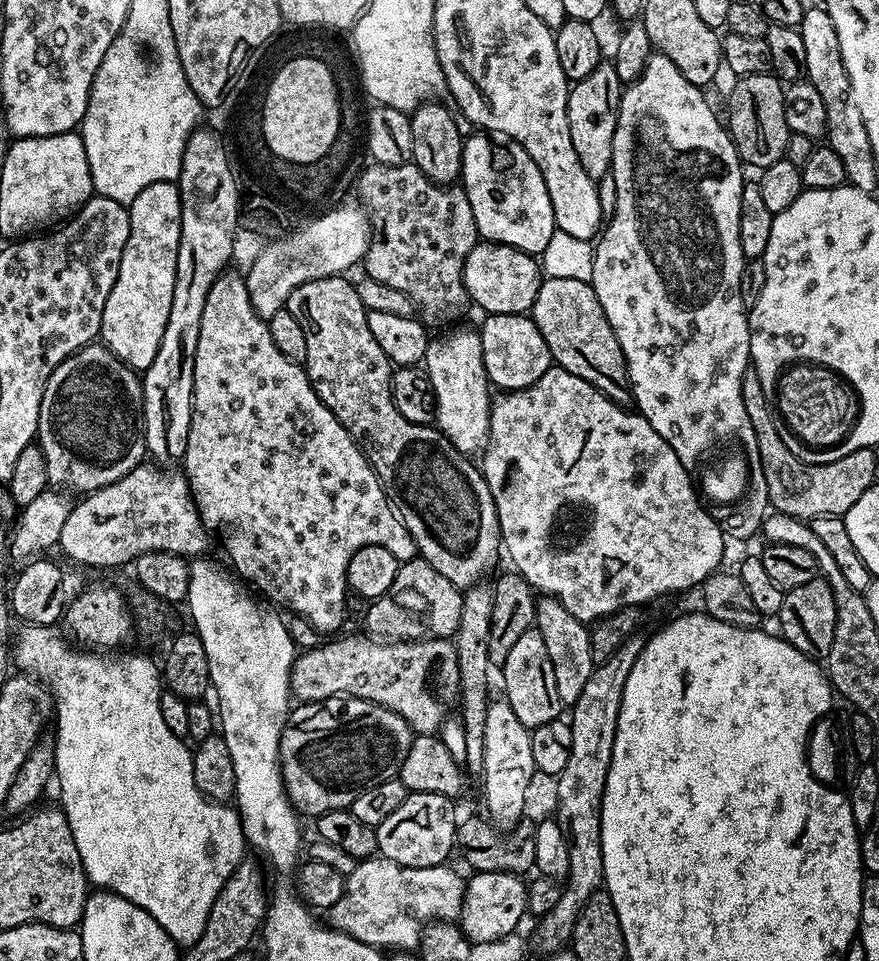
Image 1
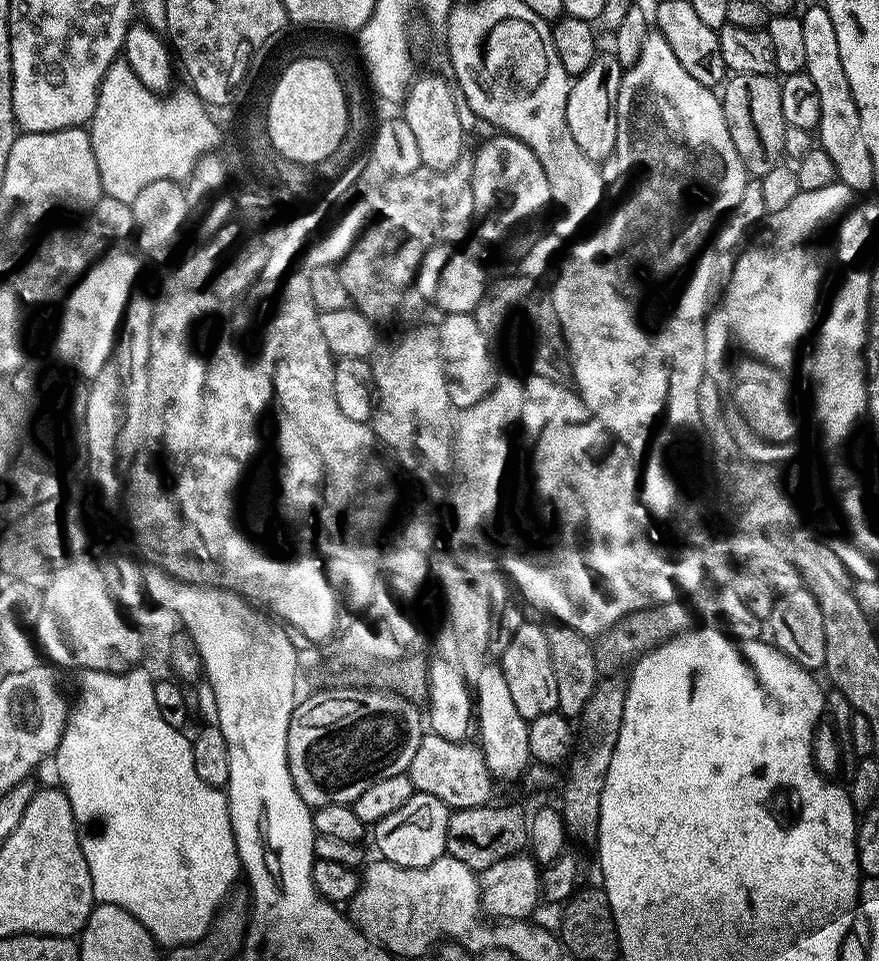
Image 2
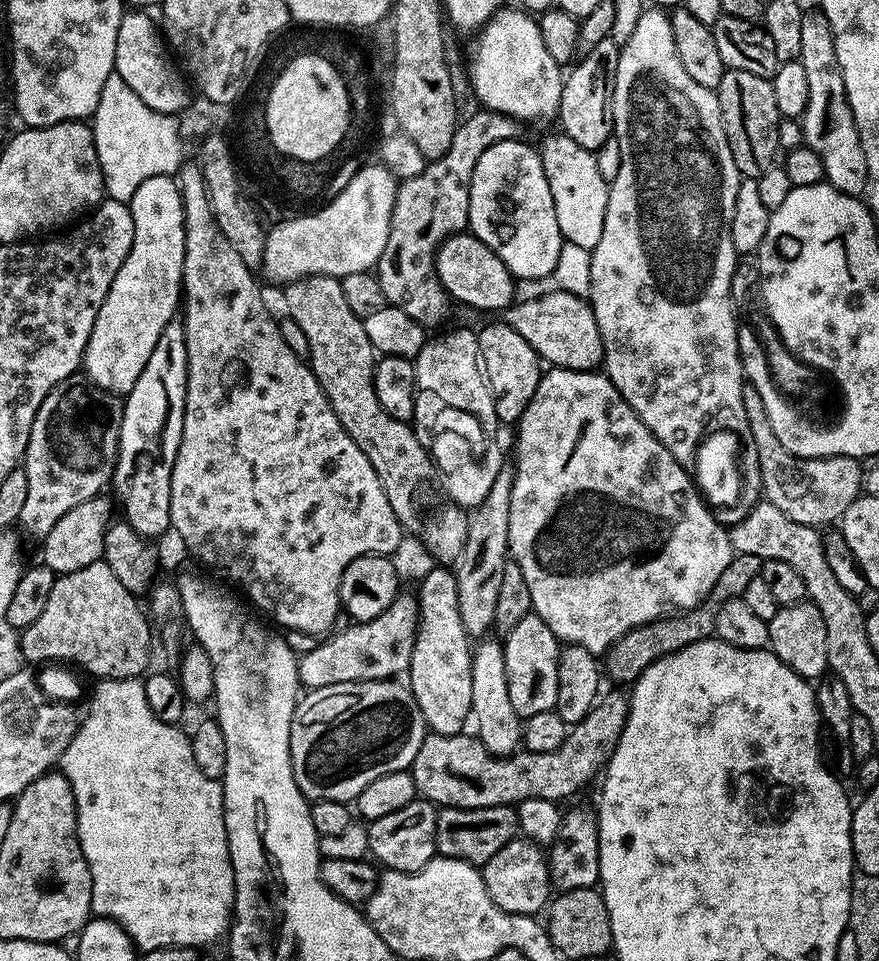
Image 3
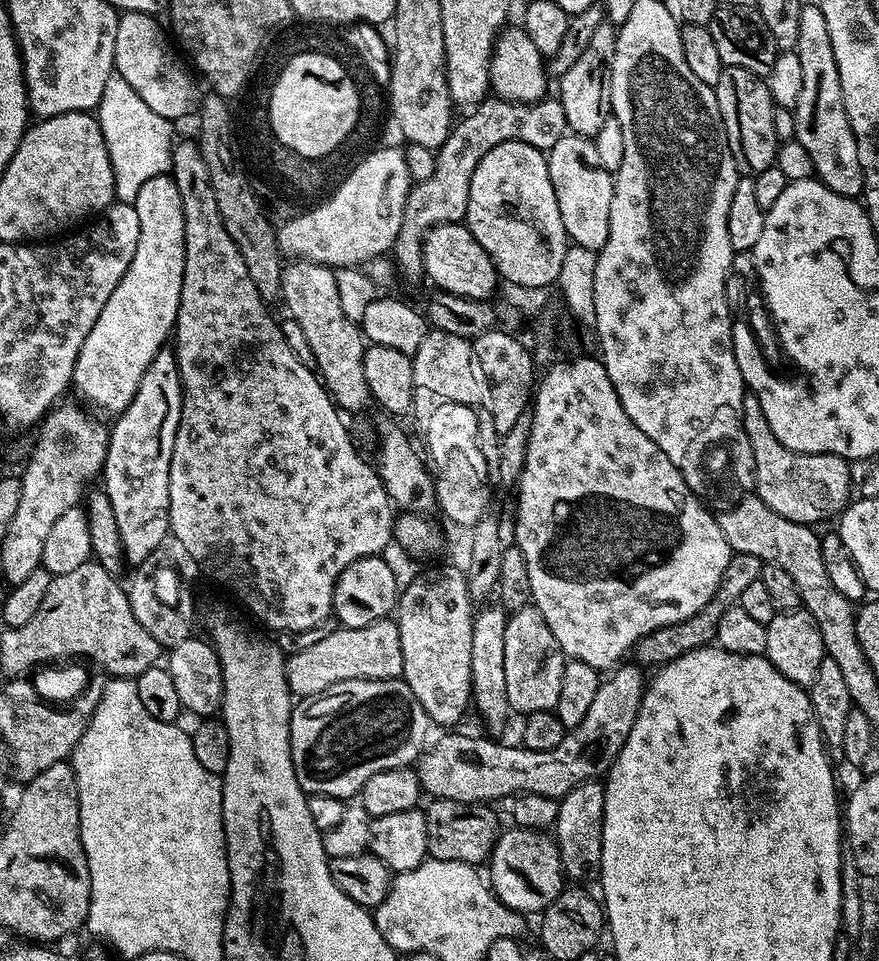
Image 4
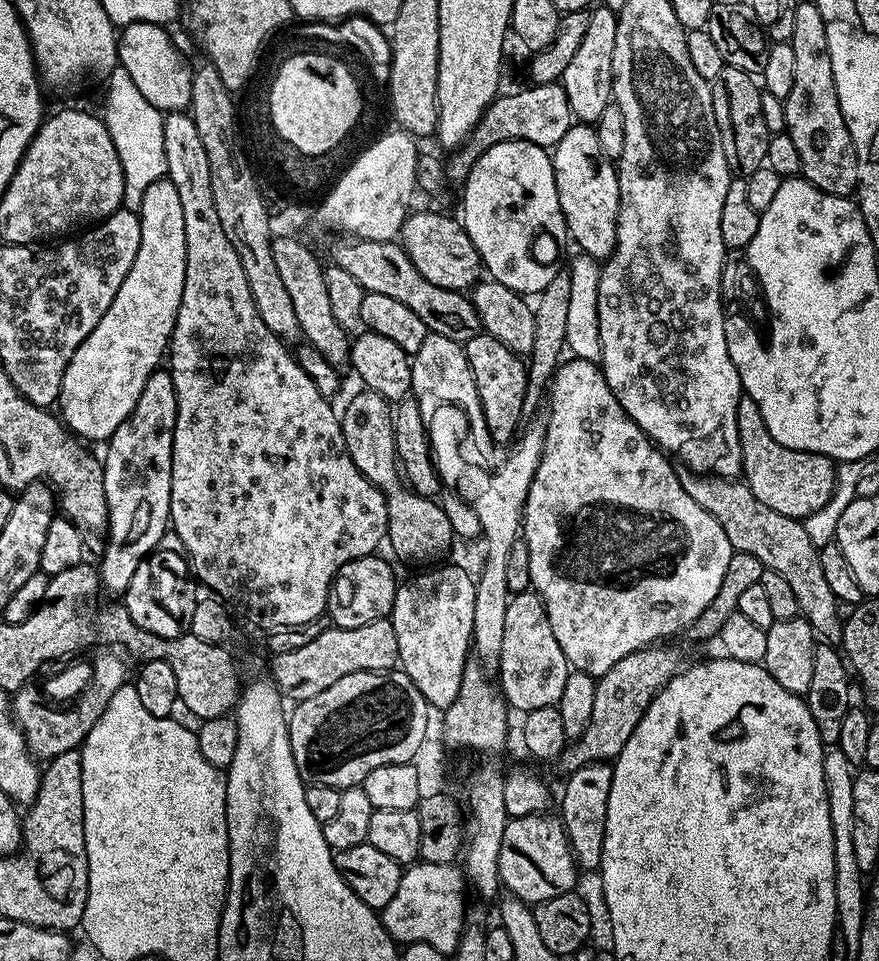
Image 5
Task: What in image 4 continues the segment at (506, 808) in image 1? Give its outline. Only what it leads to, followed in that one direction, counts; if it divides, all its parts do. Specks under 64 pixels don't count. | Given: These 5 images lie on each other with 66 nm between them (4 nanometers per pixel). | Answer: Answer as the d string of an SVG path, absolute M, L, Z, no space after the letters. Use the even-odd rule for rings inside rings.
M493 604L482 611L475 613L472 634L472 704L480 712L487 733L492 736L501 735L505 728L511 708L506 695L505 670L505 626L507 611L498 604Z

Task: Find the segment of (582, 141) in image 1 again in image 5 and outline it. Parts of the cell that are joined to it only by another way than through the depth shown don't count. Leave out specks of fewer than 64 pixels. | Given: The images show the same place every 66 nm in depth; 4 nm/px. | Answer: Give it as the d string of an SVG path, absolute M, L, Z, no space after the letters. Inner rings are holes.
M603 6L593 7L590 11L590 26L586 29L586 35L582 38L579 49L574 53L574 59L570 66L566 66L562 77L562 83L566 90L566 98L570 102L570 110L577 121L586 125L595 125L598 118L602 118L602 110L606 110L608 104L613 103L612 98L612 59L614 58L614 34L618 34L617 13Z

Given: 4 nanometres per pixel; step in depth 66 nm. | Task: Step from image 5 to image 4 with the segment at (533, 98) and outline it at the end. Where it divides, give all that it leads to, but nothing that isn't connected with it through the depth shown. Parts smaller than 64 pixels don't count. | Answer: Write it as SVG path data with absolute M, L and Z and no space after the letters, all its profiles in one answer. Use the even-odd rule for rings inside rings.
M485 98L475 105L471 112L472 116L466 117L465 120L457 119L453 123L452 133L446 138L446 142L442 142L442 146L435 149L434 174L426 181L413 183L412 189L408 191L406 206L402 214L402 230L398 230L398 238L392 245L390 256L395 267L401 273L404 271L412 280L421 279L424 276L424 239L428 231L431 228L437 228L440 224L461 223L467 217L468 203L470 202L470 178L474 178L474 170L478 166L478 162L482 158L486 158L486 154L490 154L490 150L494 150L494 146L511 140L524 140L530 146L547 150L554 146L554 142L558 142L558 138L562 138L569 131L566 110L562 110L560 101L556 98L535 100L532 104L499 98Z

